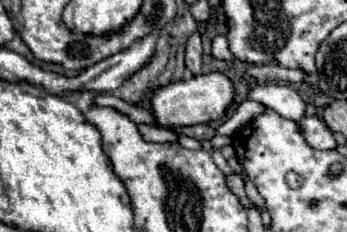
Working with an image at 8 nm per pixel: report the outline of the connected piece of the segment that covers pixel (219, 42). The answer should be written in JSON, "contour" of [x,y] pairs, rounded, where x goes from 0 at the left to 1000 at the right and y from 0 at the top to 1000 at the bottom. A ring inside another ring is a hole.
{"contour":[[[631,151],[614,168],[611,185],[614,237],[620,237],[620,246],[643,246],[643,254],[666,254],[666,246],[671,246],[666,220],[648,203],[648,185],[657,185],[651,155]],[[625,228],[631,228],[631,237],[625,237]]]}

